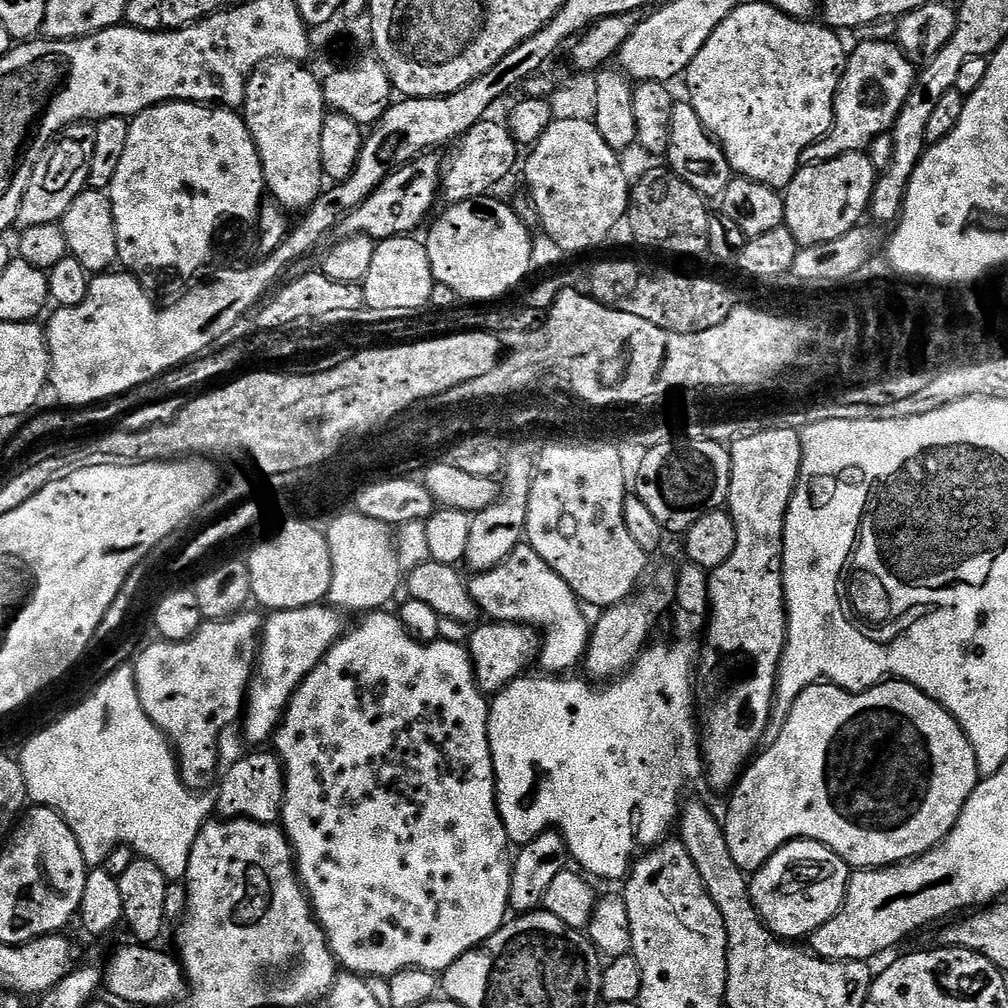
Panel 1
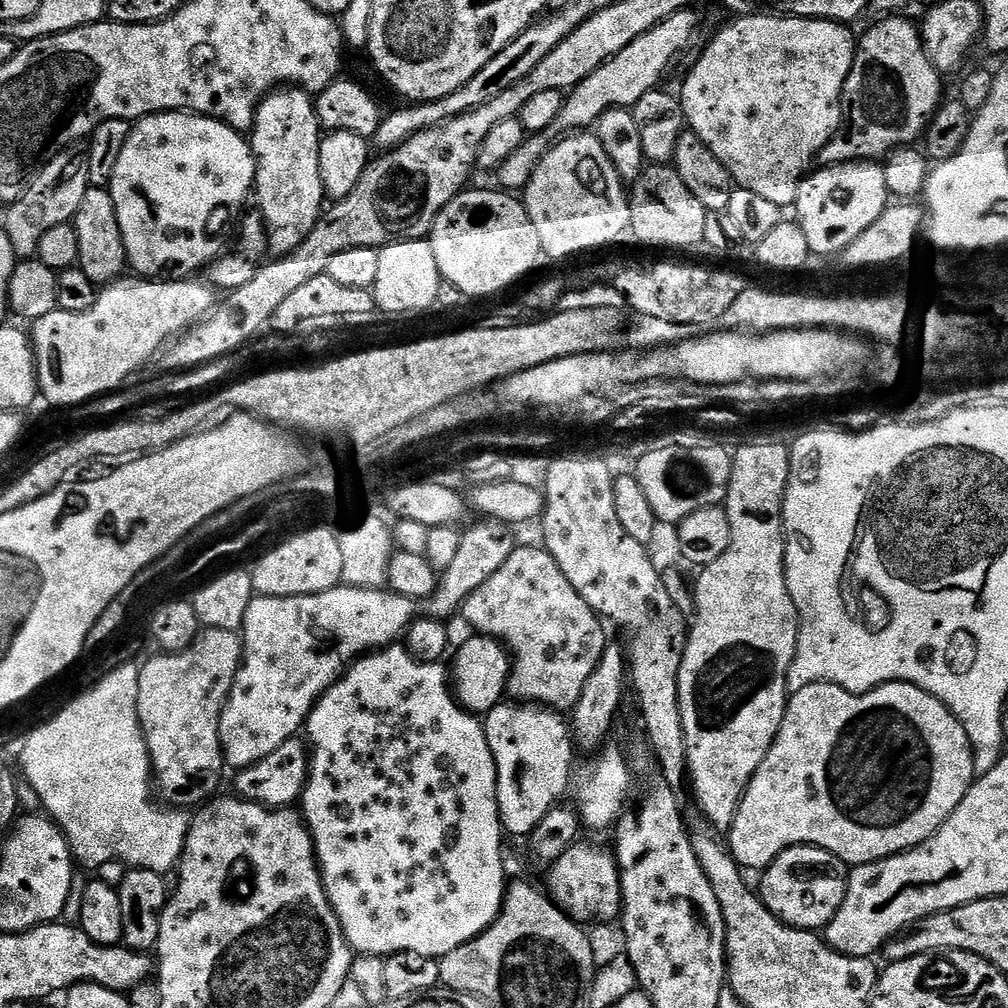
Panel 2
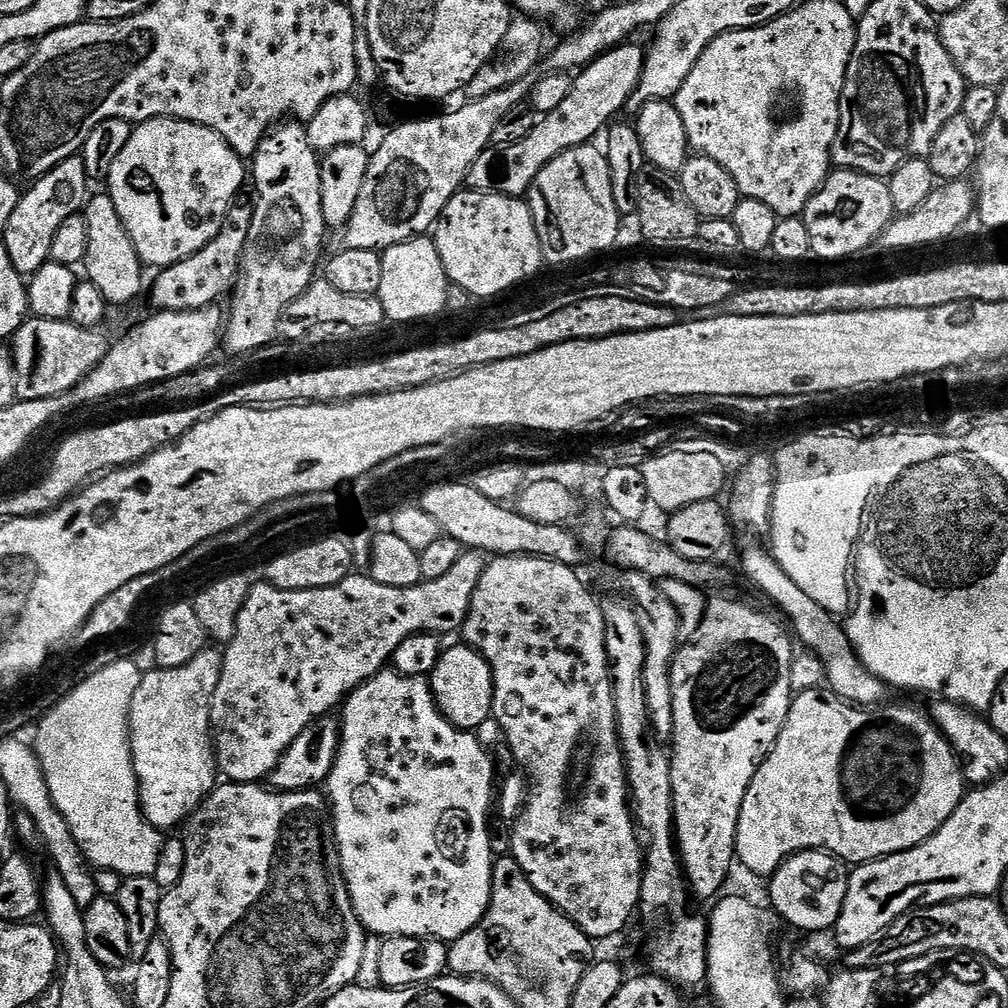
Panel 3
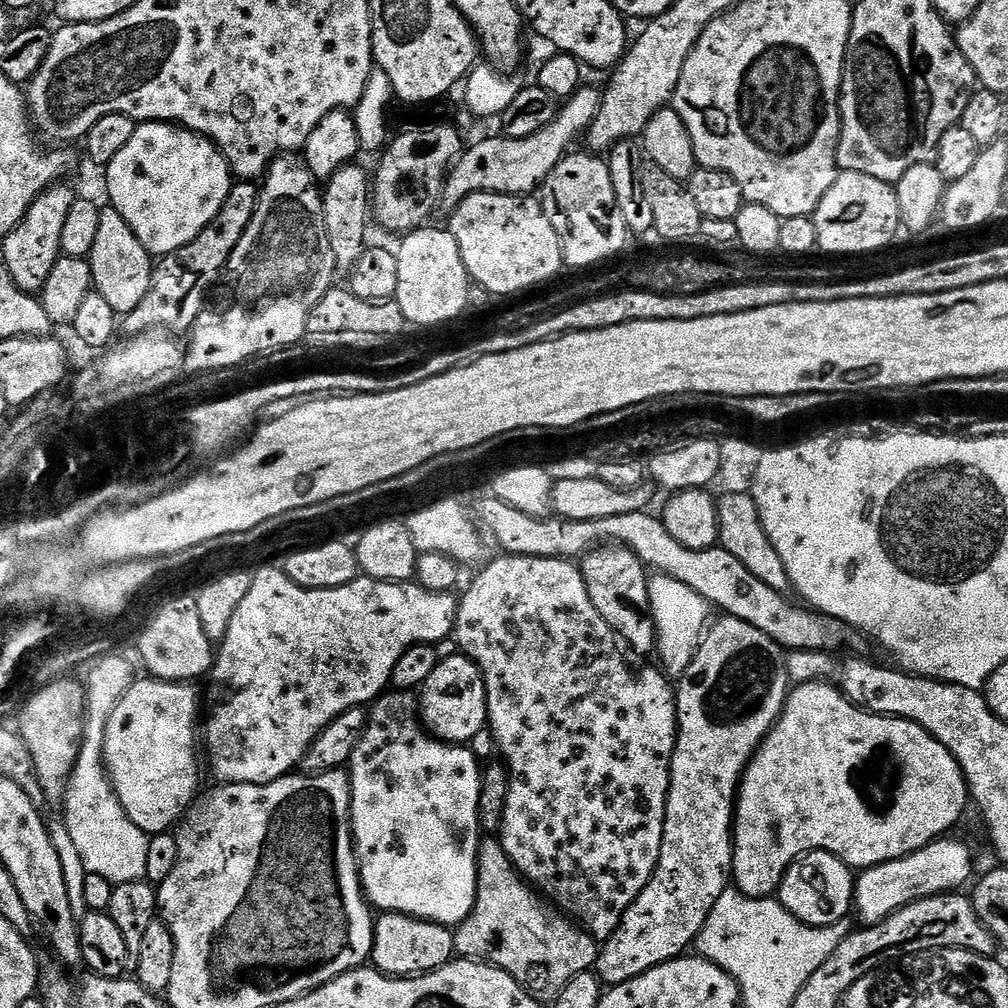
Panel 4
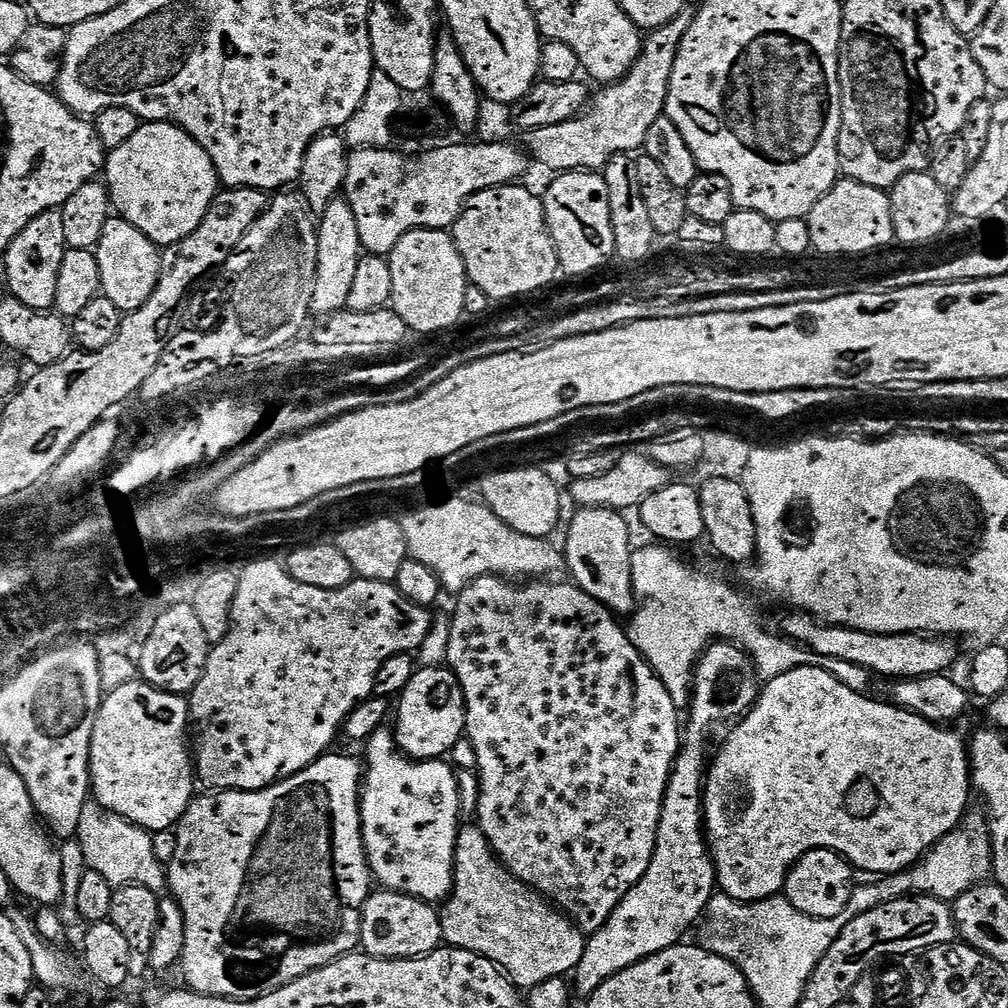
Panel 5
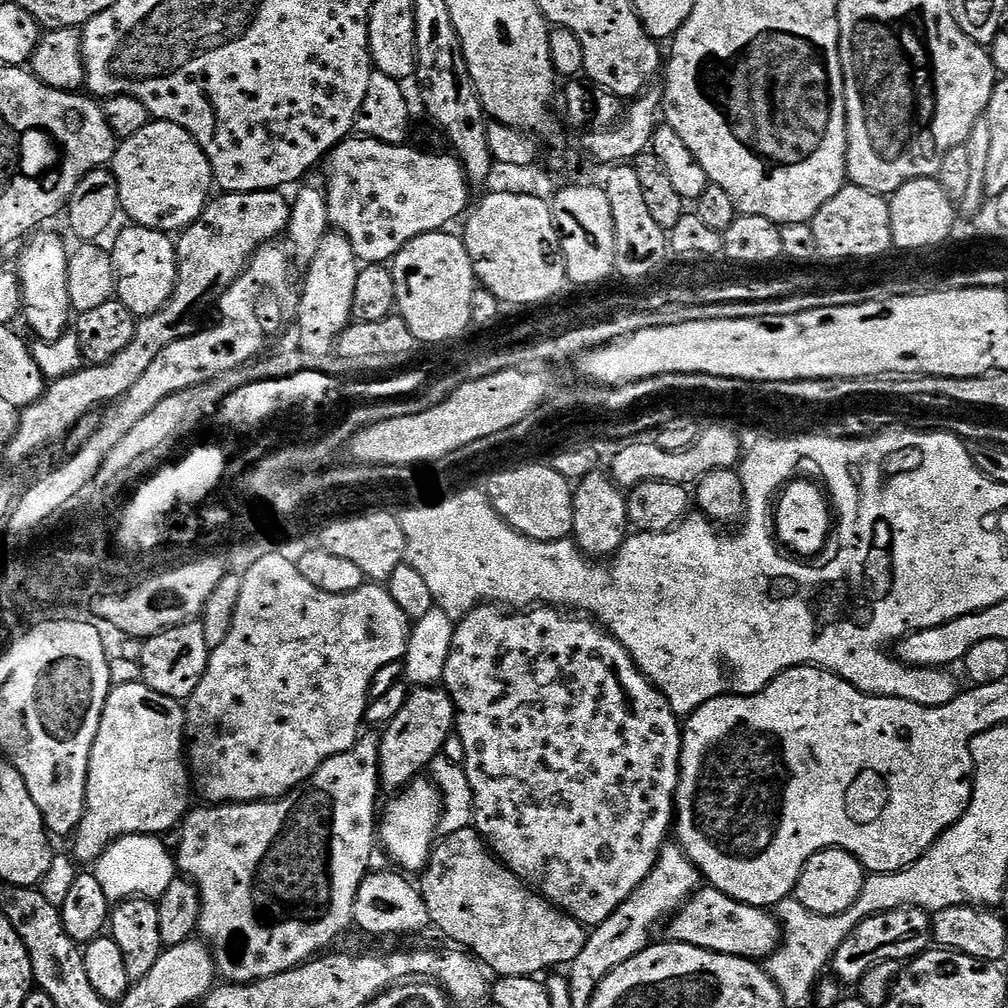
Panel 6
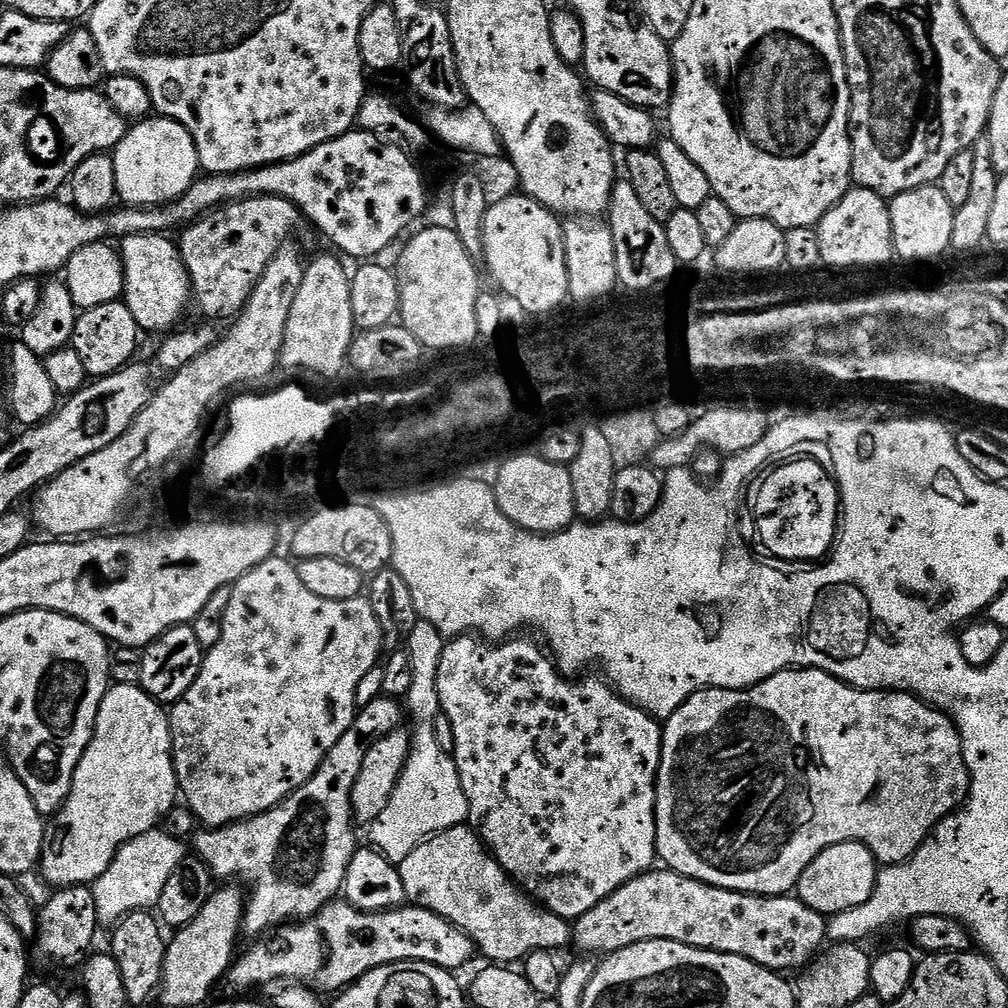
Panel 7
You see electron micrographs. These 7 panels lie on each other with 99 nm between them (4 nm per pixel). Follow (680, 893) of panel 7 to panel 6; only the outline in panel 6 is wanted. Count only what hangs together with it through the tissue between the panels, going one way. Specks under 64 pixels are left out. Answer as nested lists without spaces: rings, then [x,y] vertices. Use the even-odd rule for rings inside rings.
[[[711,886],[701,887],[695,892],[684,907],[667,921],[667,927],[669,941],[727,956],[744,956],[757,962],[767,961],[782,943],[780,922],[769,909],[743,904]]]

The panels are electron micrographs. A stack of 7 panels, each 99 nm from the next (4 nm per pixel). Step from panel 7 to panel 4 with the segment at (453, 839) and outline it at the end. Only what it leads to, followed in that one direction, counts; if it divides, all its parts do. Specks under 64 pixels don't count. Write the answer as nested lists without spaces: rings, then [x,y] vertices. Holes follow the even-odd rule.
[[[496,838],[480,841],[476,853],[476,901],[470,914],[455,929],[454,935],[456,952],[461,957],[483,960],[485,964],[506,970],[506,974],[510,974],[510,978],[514,978],[514,982],[522,985],[531,996],[545,1002],[555,1001],[556,995],[570,983],[574,974],[589,971],[595,965],[598,955],[597,941],[567,915],[557,911],[547,899],[533,891],[528,881],[516,871],[506,850]]]

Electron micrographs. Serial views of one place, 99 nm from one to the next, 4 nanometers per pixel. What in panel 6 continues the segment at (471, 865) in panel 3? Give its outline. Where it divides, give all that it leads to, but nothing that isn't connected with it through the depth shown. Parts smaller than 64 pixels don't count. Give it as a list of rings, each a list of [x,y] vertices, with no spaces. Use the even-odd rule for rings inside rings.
[[[417,778],[407,788],[395,793],[388,805],[383,805],[382,815],[378,820],[378,840],[388,851],[397,869],[405,873],[423,873],[428,867],[428,860],[438,840],[438,829],[442,815],[442,797],[440,789],[431,779]]]

